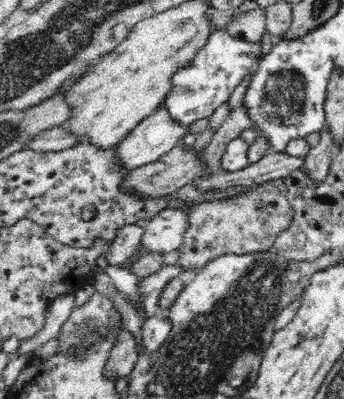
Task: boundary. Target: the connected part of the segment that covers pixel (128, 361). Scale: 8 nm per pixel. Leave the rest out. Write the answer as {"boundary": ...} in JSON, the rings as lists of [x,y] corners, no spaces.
{"boundary":[[[126,329],[119,332],[116,344],[113,344],[110,350],[110,358],[106,362],[104,375],[108,379],[116,379],[129,376],[133,371],[138,360],[139,339]]]}

